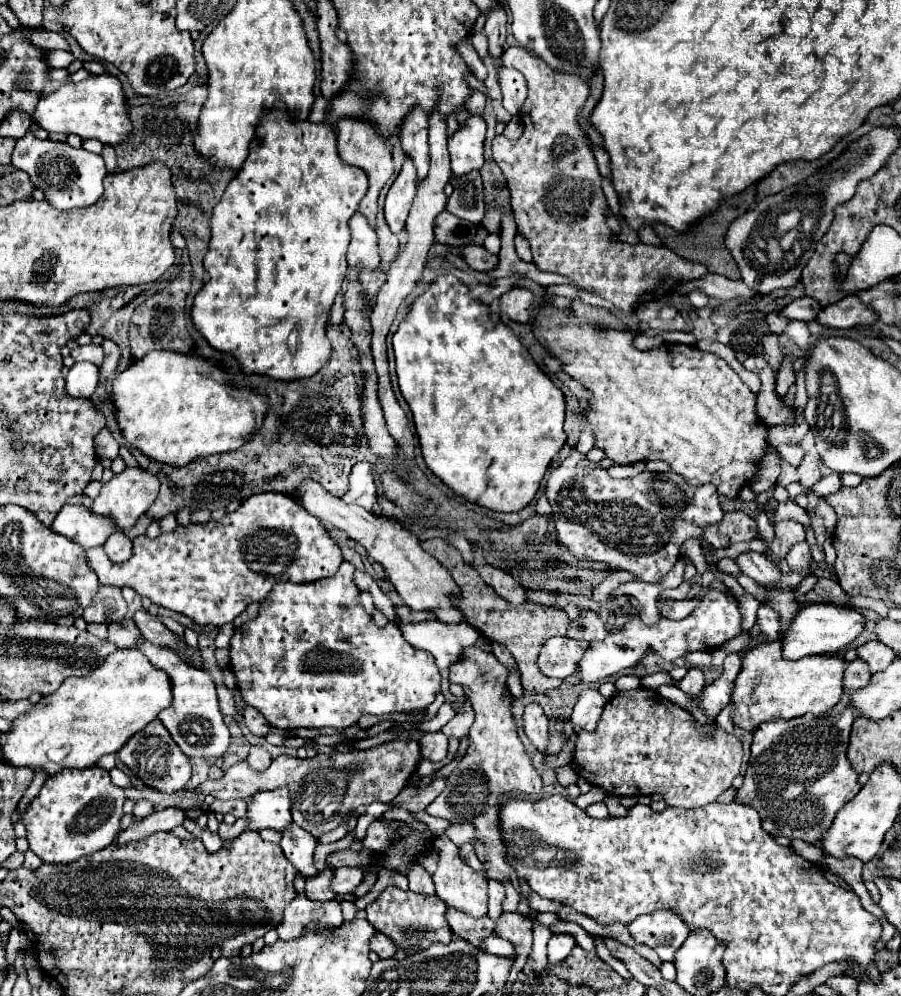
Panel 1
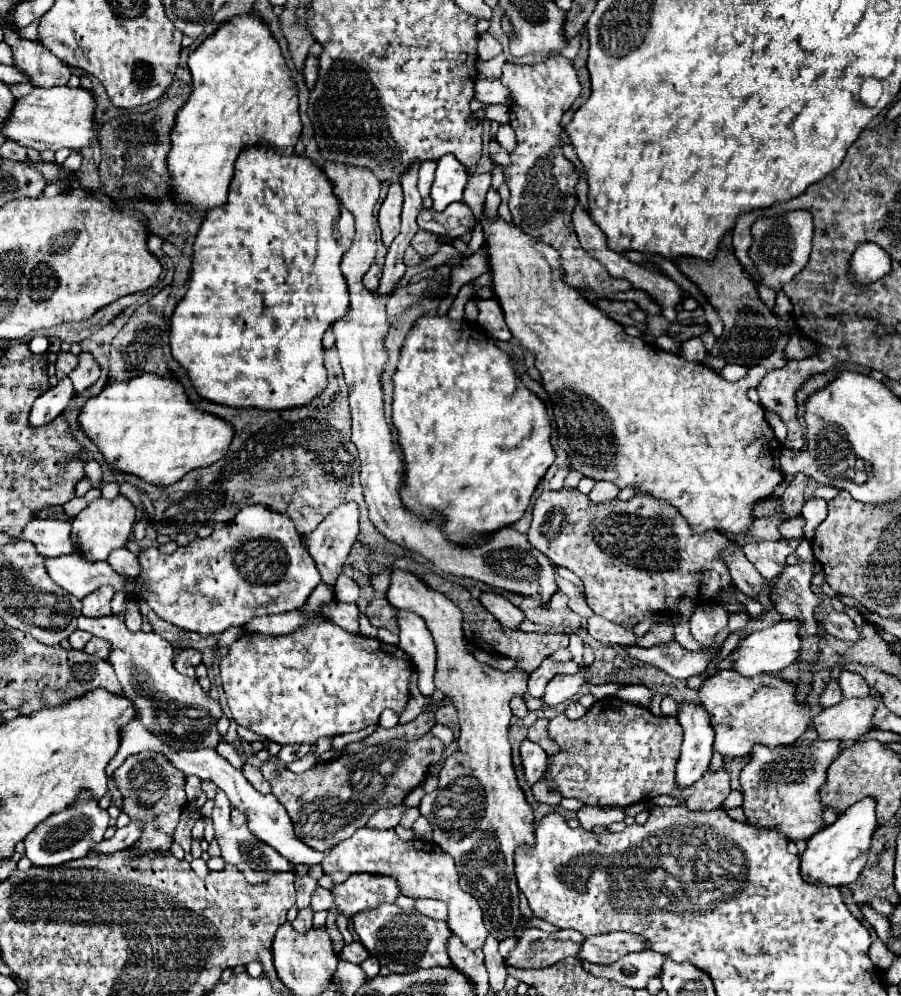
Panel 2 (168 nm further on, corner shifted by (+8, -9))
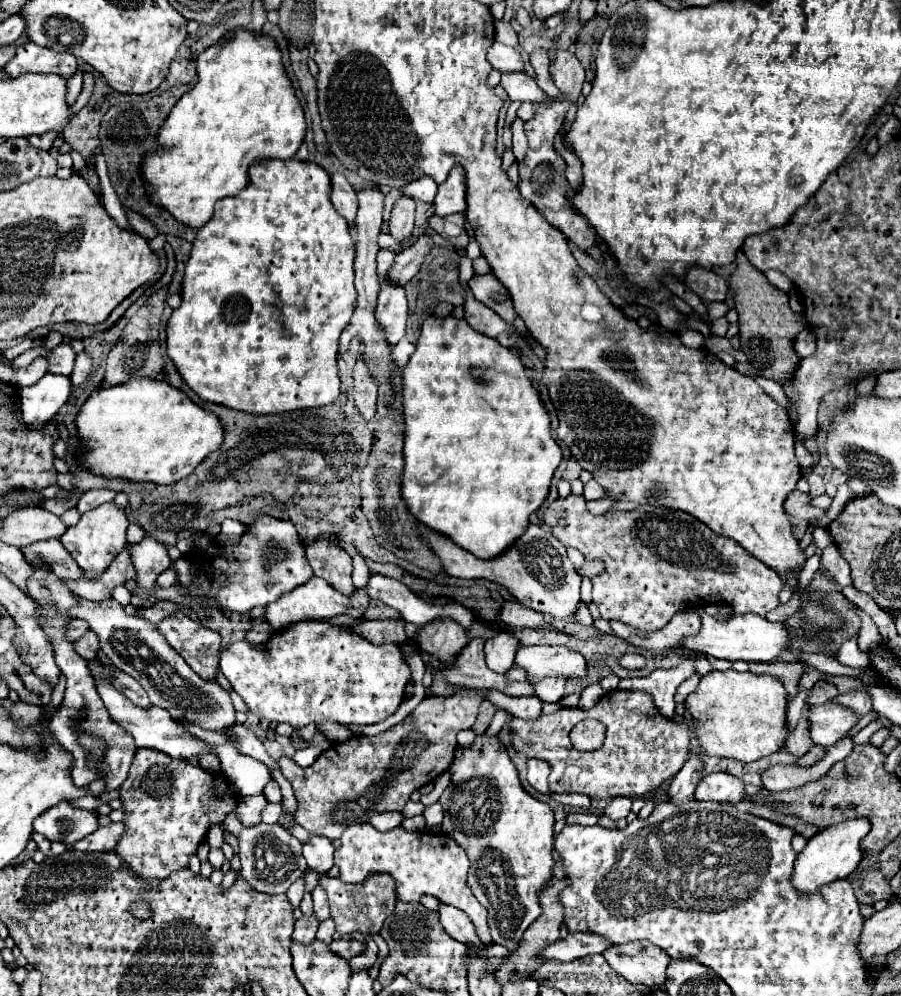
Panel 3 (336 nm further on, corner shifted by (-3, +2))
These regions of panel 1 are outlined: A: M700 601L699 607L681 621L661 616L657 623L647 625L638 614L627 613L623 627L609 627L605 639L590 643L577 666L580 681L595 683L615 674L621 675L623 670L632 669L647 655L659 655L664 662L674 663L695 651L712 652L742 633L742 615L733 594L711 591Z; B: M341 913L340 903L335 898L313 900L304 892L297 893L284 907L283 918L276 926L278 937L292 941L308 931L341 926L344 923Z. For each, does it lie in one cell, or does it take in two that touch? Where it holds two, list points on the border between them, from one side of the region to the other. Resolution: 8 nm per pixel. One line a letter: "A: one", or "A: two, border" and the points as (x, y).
A: one
B: one

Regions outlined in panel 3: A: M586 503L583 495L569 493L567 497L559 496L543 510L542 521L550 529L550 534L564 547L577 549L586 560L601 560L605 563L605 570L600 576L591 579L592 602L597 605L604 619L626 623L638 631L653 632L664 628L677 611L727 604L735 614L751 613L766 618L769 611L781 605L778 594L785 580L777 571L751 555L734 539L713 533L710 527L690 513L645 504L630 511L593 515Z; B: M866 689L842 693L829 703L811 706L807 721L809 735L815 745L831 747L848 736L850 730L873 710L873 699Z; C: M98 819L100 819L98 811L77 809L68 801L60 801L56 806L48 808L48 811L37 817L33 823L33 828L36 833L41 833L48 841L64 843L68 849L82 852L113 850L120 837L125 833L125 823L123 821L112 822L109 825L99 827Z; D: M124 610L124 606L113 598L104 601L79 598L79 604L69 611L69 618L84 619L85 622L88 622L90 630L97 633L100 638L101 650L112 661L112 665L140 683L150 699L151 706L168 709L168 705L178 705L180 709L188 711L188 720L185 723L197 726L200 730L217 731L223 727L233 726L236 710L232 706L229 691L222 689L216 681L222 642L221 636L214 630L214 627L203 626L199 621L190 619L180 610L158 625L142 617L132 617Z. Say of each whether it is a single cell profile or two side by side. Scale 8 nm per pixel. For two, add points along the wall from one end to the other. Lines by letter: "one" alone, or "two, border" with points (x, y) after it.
A: one
B: two, border (832, 702), (852, 709), (858, 718)
C: two, border (99, 828), (77, 841), (73, 848)
D: two, border (157, 625), (156, 628), (193, 670), (203, 678), (215, 680)

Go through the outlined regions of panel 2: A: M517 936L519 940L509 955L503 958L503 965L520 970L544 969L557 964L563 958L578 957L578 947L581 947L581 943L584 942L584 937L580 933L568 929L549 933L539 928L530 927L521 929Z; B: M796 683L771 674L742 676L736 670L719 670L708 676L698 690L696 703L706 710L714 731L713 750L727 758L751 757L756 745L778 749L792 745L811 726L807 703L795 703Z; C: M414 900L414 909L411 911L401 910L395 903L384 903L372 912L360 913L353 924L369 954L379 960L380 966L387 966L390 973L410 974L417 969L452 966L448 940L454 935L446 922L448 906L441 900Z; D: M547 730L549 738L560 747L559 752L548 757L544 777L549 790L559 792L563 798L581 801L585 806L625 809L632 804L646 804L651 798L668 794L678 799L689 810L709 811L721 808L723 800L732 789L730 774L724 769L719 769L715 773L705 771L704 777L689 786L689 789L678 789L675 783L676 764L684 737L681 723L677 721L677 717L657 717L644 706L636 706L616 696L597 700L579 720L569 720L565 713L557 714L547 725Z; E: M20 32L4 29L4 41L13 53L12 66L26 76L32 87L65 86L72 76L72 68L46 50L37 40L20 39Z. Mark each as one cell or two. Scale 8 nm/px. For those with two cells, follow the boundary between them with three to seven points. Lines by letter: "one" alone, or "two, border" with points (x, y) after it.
A: one
B: one
C: two, border (414, 909), (433, 920), (445, 921)
D: one
E: one

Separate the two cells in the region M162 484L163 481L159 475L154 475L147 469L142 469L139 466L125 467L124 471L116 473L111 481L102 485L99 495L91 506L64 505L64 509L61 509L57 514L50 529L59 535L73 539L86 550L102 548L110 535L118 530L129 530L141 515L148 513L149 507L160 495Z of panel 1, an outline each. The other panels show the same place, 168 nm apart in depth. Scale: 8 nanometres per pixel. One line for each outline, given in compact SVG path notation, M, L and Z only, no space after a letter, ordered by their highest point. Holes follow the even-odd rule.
M139 466L125 467L124 471L116 473L111 481L102 485L99 495L89 508L96 515L114 517L114 521L120 527L120 530L129 530L135 525L141 515L148 513L149 507L153 505L157 496L160 495L162 484L163 481L161 481L159 475L154 475L151 471L147 471L147 469L142 469Z
M64 505L50 529L73 539L86 550L102 548L110 535L120 530L114 517L96 515L84 505Z

